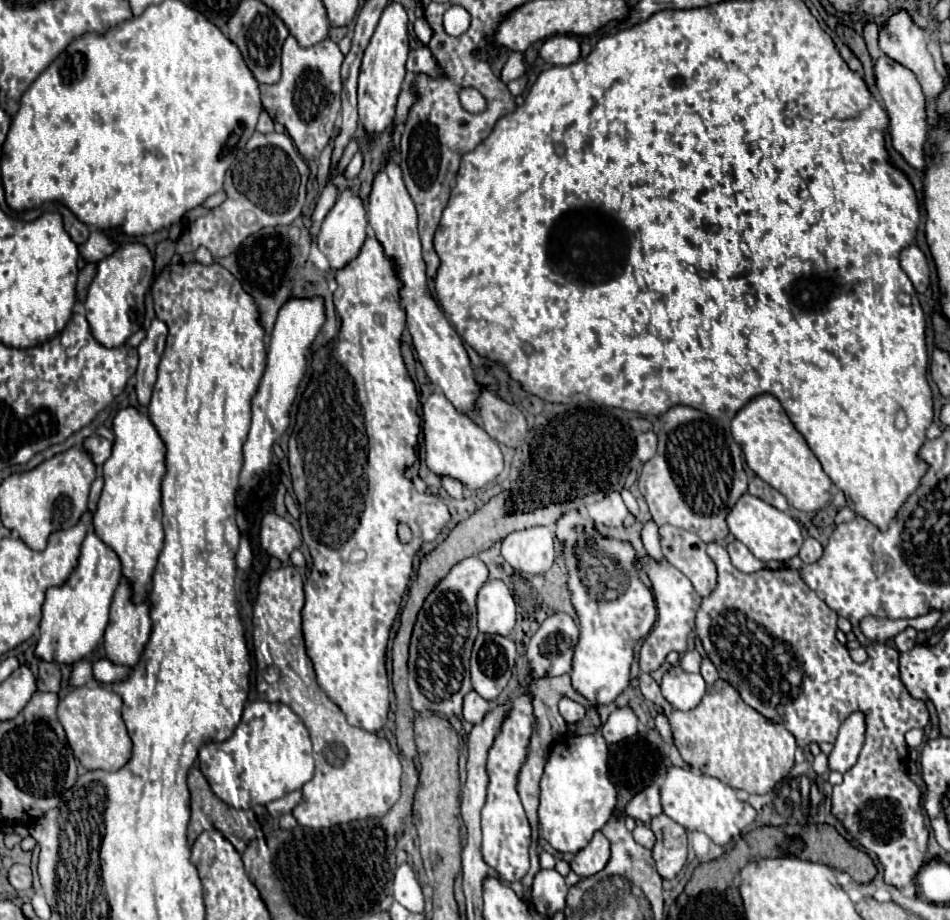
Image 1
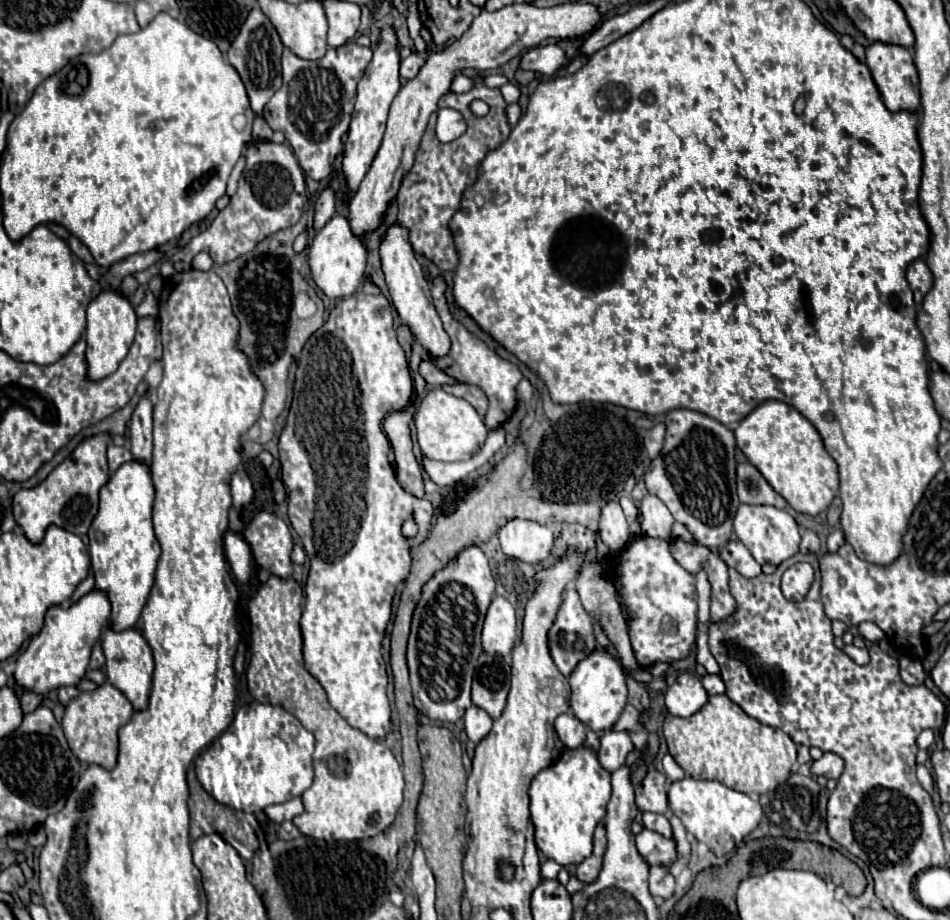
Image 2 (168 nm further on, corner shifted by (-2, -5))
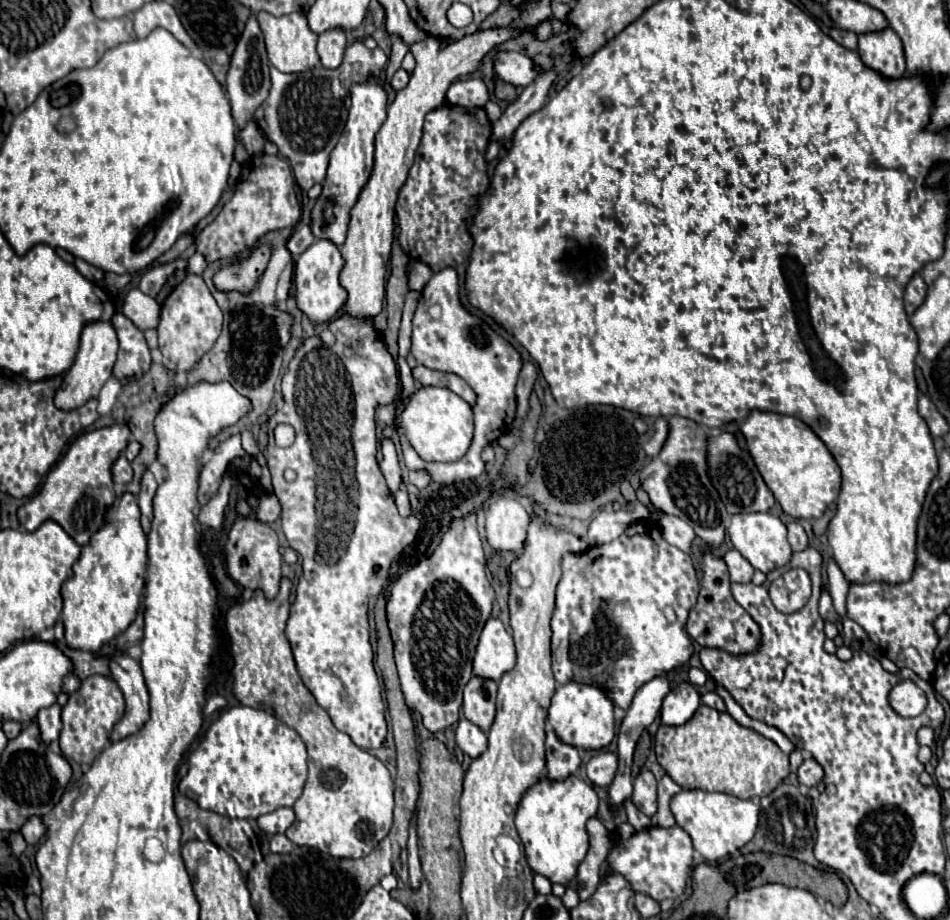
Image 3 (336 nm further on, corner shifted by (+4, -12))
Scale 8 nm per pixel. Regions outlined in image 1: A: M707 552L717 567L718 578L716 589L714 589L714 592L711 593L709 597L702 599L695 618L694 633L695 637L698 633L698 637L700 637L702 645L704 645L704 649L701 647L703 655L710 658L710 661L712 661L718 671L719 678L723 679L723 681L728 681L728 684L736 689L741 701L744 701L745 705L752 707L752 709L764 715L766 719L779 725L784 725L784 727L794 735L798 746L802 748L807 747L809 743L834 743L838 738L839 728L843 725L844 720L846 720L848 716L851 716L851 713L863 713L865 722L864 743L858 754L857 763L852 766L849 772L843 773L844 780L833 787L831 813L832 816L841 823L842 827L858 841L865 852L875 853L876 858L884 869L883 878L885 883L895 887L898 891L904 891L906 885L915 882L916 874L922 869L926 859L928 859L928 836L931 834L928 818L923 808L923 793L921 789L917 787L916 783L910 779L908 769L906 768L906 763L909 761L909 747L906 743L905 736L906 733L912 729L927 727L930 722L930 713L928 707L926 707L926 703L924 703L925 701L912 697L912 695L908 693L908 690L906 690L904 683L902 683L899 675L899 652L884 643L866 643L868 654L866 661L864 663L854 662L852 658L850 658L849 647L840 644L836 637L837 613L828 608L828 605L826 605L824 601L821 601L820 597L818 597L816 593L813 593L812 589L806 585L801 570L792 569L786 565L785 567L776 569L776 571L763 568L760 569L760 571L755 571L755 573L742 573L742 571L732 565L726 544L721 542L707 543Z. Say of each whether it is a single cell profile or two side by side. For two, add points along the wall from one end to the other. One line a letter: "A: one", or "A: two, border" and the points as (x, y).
A: one

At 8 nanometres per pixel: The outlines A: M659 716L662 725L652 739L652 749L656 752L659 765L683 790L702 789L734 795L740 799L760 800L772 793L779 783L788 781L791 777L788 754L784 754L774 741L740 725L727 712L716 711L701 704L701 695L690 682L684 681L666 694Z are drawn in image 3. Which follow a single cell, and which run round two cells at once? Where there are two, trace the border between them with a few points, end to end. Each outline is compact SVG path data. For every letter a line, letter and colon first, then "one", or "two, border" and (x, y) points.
A: two, border (700, 703), (688, 720), (682, 724), (662, 724)

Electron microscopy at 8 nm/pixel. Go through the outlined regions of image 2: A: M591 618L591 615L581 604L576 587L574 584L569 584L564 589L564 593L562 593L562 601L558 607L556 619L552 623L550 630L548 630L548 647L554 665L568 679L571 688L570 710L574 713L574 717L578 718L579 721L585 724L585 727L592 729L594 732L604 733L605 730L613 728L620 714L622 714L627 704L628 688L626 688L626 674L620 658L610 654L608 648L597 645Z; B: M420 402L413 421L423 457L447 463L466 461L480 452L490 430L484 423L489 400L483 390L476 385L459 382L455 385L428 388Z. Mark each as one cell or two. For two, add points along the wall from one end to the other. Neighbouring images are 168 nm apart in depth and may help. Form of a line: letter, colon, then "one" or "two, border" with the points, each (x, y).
A: two, border (596, 644), (573, 668), (568, 678)
B: two, border (442, 389), (465, 399), (483, 417)

